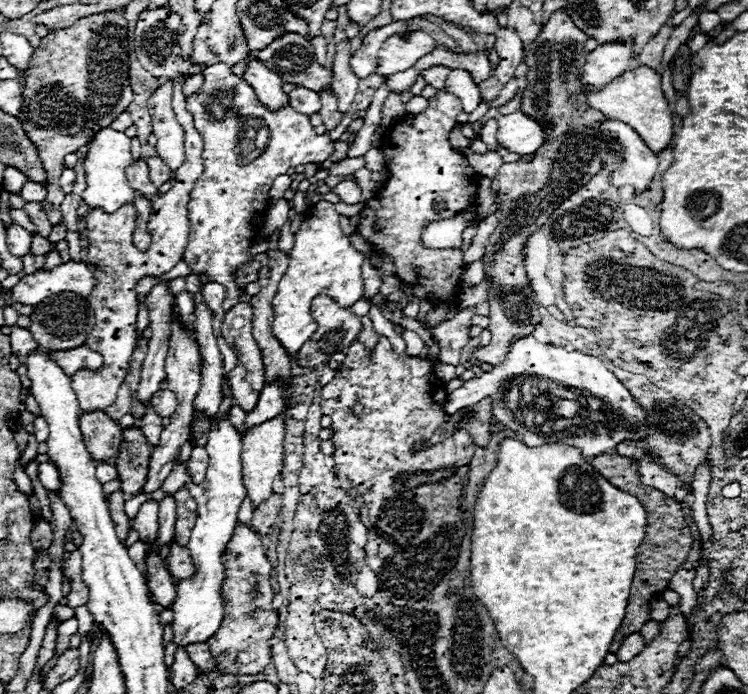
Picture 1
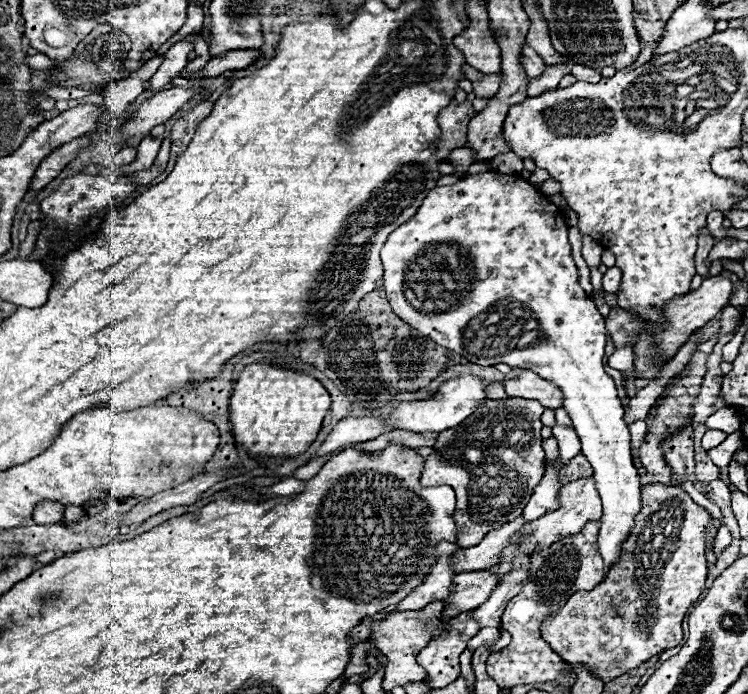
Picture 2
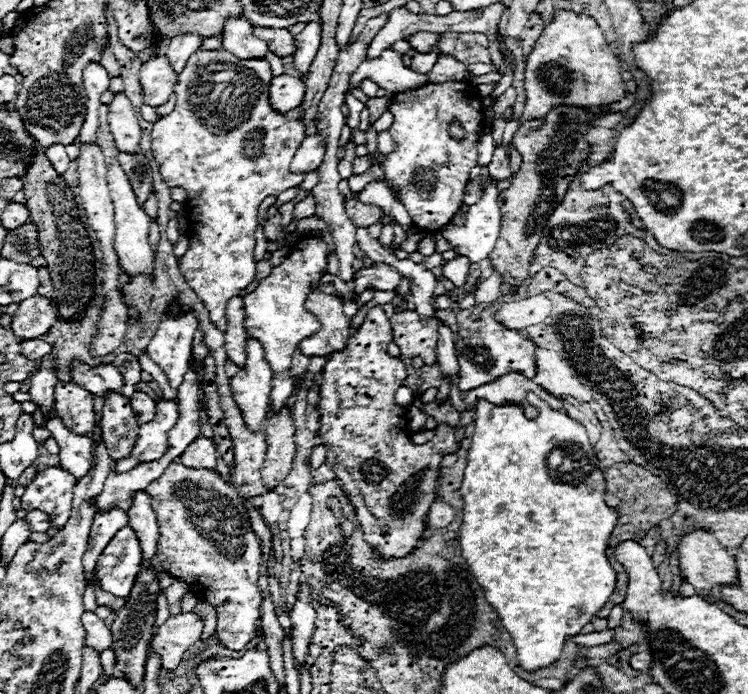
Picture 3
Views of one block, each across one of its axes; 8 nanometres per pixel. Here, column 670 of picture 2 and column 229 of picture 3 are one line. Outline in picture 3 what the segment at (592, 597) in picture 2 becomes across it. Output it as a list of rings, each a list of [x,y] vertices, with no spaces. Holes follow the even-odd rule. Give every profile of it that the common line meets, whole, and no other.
[[[178,460],[170,462],[164,474],[148,484],[146,492],[152,498],[152,508],[158,516],[160,538],[156,550],[156,564],[174,578],[182,578],[200,600],[206,600],[216,606],[218,614],[218,640],[230,650],[244,650],[250,638],[256,632],[256,620],[260,618],[262,594],[258,590],[260,574],[260,540],[250,528],[248,512],[236,488],[224,482],[214,470],[206,468],[188,468]]]

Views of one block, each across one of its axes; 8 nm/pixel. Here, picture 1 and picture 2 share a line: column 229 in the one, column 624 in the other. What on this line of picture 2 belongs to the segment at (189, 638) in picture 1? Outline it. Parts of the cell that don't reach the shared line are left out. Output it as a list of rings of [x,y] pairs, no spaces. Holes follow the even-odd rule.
[[[500,172],[464,176],[454,186],[436,186],[424,198],[418,212],[388,236],[380,258],[384,264],[382,290],[392,310],[410,326],[432,338],[438,346],[458,352],[468,362],[480,366],[504,362],[512,368],[526,368],[562,390],[564,408],[582,440],[582,454],[594,468],[596,488],[604,502],[598,554],[604,560],[604,570],[618,564],[620,548],[632,532],[634,516],[642,506],[640,476],[630,456],[630,432],[624,422],[624,408],[612,378],[602,366],[606,346],[604,318],[578,284],[578,268],[572,260],[568,224],[562,212],[534,184],[520,176]]]

